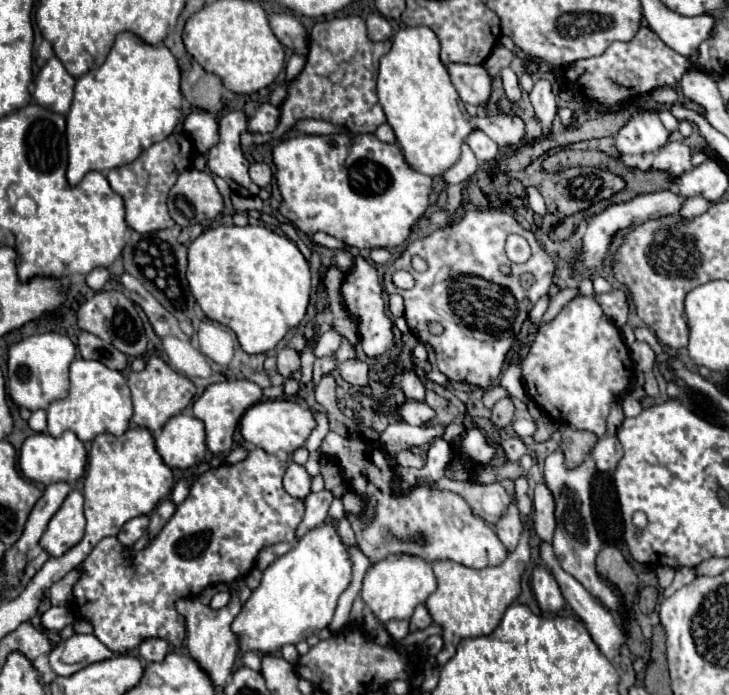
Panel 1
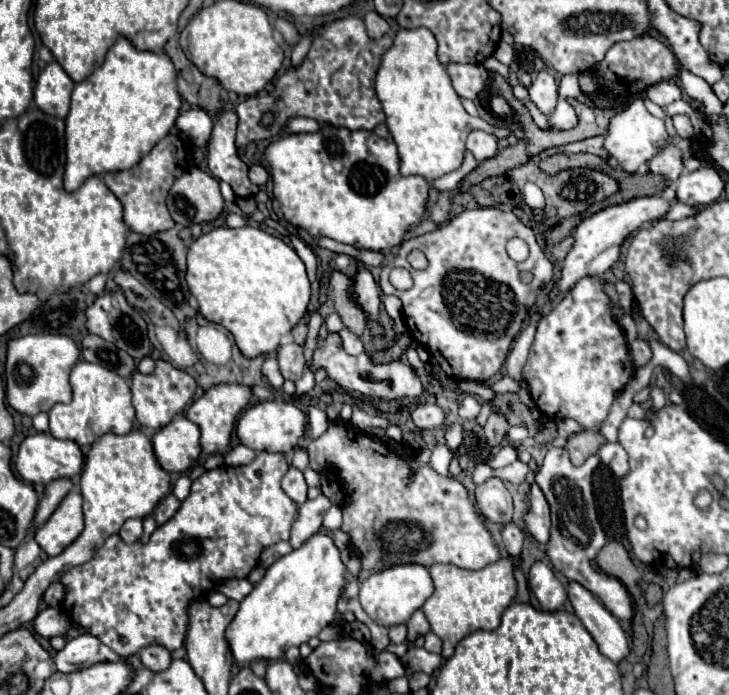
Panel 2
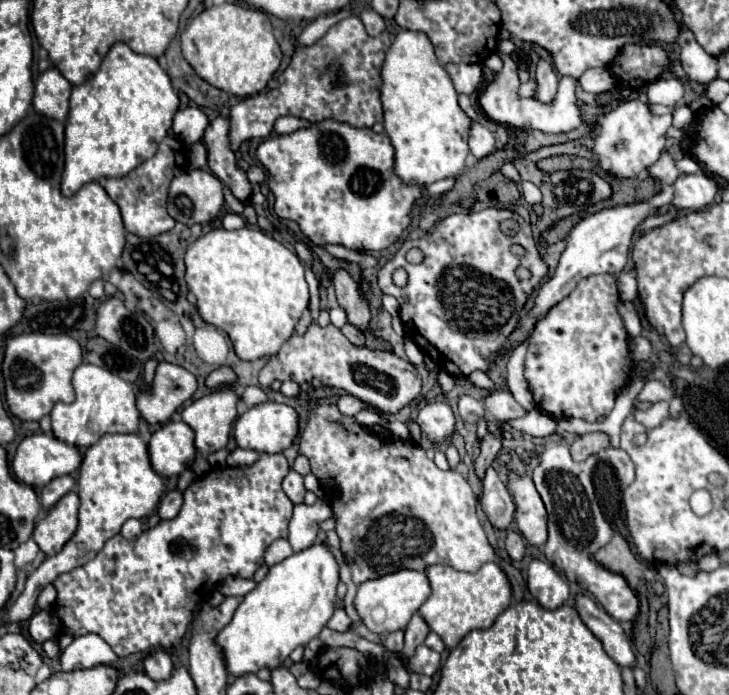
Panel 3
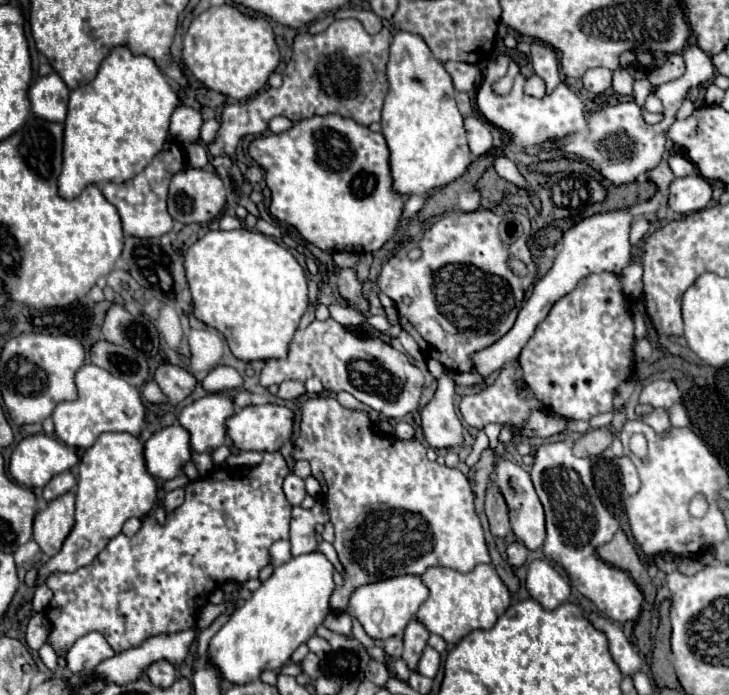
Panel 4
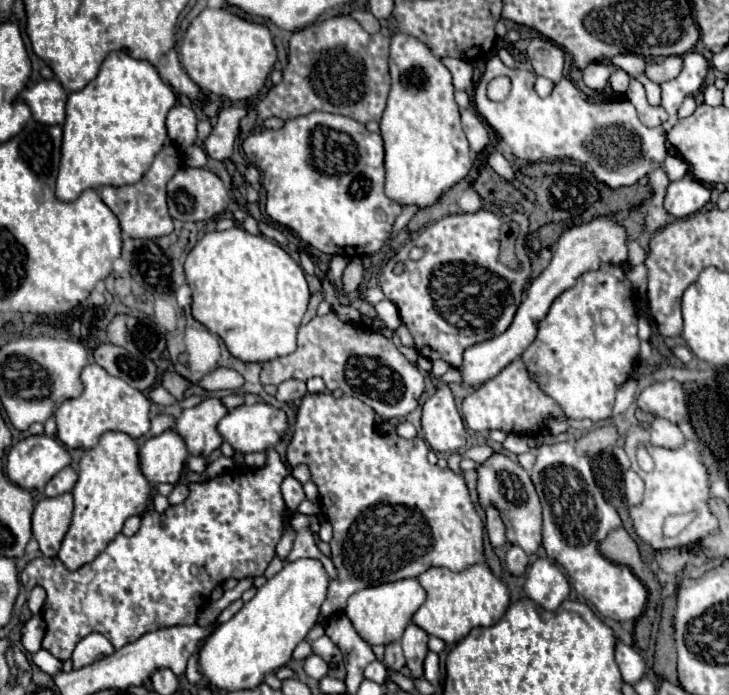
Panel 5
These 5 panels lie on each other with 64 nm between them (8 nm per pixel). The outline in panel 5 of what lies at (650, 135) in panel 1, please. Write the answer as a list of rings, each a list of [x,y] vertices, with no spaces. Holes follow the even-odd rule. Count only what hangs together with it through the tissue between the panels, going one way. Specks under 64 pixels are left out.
[[[698,52],[683,55],[682,72],[668,82],[662,82],[662,106],[666,108],[670,120],[664,126],[648,128],[638,116],[636,108],[625,99],[610,102],[593,102],[580,92],[570,78],[562,78],[556,84],[554,92],[548,98],[540,98],[534,90],[536,76],[528,70],[508,68],[498,56],[492,56],[486,62],[486,70],[476,86],[474,104],[478,96],[476,110],[486,122],[496,130],[496,134],[510,146],[512,154],[526,162],[538,162],[542,158],[574,160],[580,162],[588,172],[594,174],[598,182],[604,182],[610,188],[632,186],[640,178],[648,176],[662,166],[668,156],[664,146],[664,136],[678,122],[678,108],[688,94],[694,94],[702,88],[708,74],[708,62]],[[496,76],[508,76],[512,82],[512,92],[504,102],[492,102],[486,98],[486,86]]]

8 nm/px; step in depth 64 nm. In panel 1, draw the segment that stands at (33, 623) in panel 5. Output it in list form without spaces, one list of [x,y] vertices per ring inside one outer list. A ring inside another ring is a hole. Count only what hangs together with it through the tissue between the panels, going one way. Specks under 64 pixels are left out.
[[[56,606],[56,608],[46,610],[42,614],[40,622],[42,622],[42,628],[46,632],[62,632],[62,628],[72,624],[74,618],[70,618],[70,610],[66,606]]]

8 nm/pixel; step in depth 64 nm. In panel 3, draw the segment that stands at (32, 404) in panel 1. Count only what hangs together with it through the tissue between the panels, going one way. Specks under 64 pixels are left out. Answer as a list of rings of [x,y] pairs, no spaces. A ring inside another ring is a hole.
[[[20,334],[6,342],[2,376],[4,394],[10,412],[20,420],[40,420],[50,414],[56,402],[72,402],[72,372],[82,362],[80,344],[66,334]]]

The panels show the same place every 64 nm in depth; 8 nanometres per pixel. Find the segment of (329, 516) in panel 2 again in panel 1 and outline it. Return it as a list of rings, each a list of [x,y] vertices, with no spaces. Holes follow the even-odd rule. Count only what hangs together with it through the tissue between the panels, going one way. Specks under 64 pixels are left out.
[[[334,498],[328,511],[328,517],[332,518],[330,520],[336,524],[341,518],[344,517],[344,515],[345,510],[343,507],[342,498]]]

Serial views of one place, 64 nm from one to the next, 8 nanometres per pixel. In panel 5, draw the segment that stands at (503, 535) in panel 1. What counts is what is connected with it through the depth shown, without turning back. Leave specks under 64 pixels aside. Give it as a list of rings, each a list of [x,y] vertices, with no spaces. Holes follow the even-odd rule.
[[[512,546],[512,548],[508,548],[508,552],[506,552],[504,564],[506,564],[506,570],[508,570],[510,574],[522,576],[522,574],[526,572],[526,568],[528,568],[528,556],[526,556],[526,552],[524,552],[522,548]]]

